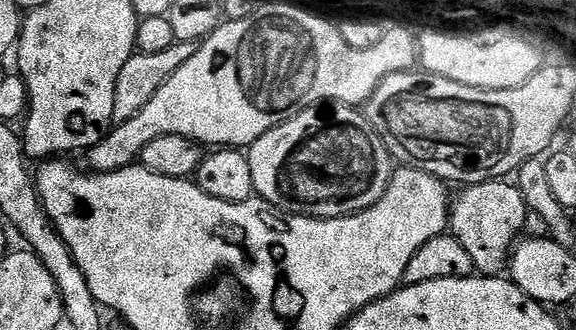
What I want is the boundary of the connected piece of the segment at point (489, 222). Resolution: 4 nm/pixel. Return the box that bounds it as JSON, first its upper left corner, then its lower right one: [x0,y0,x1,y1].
[449,180,531,278]

